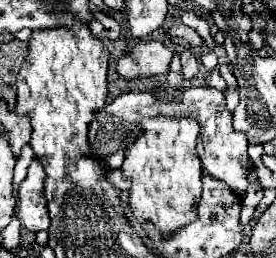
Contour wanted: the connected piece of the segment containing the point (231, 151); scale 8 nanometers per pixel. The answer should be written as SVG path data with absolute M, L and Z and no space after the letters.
M186 88L182 94L156 94L156 92L126 92L112 100L112 104L106 104L102 110L98 110L98 116L90 124L88 142L92 146L94 158L102 162L108 170L116 170L122 166L126 156L126 146L138 138L140 132L140 120L142 118L154 118L154 116L190 116L198 120L200 136L198 136L198 156L202 160L204 172L208 172L212 178L222 180L228 184L228 188L244 198L248 192L250 180L248 174L254 170L250 156L248 156L248 140L246 134L236 132L232 128L232 114L226 110L224 94L216 88Z

